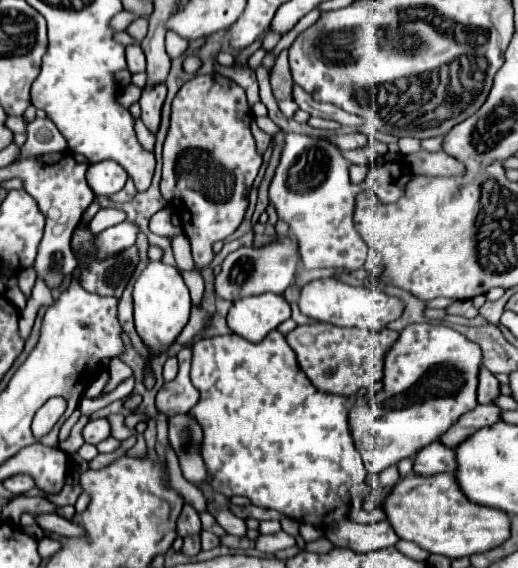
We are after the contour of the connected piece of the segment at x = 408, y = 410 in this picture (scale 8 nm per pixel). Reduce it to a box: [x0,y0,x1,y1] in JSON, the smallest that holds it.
[351,323,481,475]

